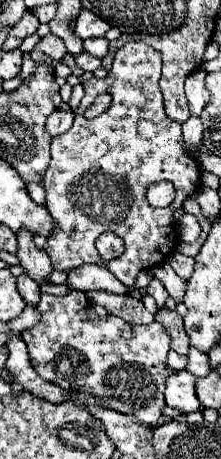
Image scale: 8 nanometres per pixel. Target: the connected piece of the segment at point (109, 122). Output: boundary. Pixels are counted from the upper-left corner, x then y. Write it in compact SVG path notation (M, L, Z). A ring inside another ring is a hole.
M133 41L133 43L125 43L117 51L113 67L105 79L93 77L83 83L85 97L81 99L81 105L75 111L75 123L65 135L53 137L51 163L43 177L45 207L55 221L55 229L51 231L47 245L45 245L45 251L51 257L53 269L69 271L69 269L81 267L85 263L95 263L95 265L109 269L129 291L133 291L139 271L165 263L169 259L169 255L175 251L177 231L175 231L173 215L175 215L175 211L181 209L183 199L195 193L195 189L199 185L199 167L183 151L181 125L177 121L171 121L165 115L159 79L161 79L161 53L155 51L147 43ZM99 93L109 93L113 97L113 103L97 119L87 121L83 117L85 107L89 107ZM161 179L167 179L175 185L175 199L165 209L151 207L145 197L149 185L155 181L161 181ZM105 231L113 231L115 235L119 235L125 241L125 253L107 263L99 257L99 253L95 249L95 239Z

